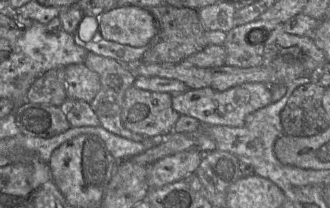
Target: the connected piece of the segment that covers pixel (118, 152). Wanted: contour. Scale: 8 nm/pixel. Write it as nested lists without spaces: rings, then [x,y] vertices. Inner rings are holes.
[[[102,126],[94,127],[93,133],[86,133],[98,136],[106,145],[106,148],[116,161],[130,159],[134,156],[142,154],[146,150],[161,143],[165,137],[145,138],[143,142],[135,142],[123,138],[119,135],[107,131]]]

